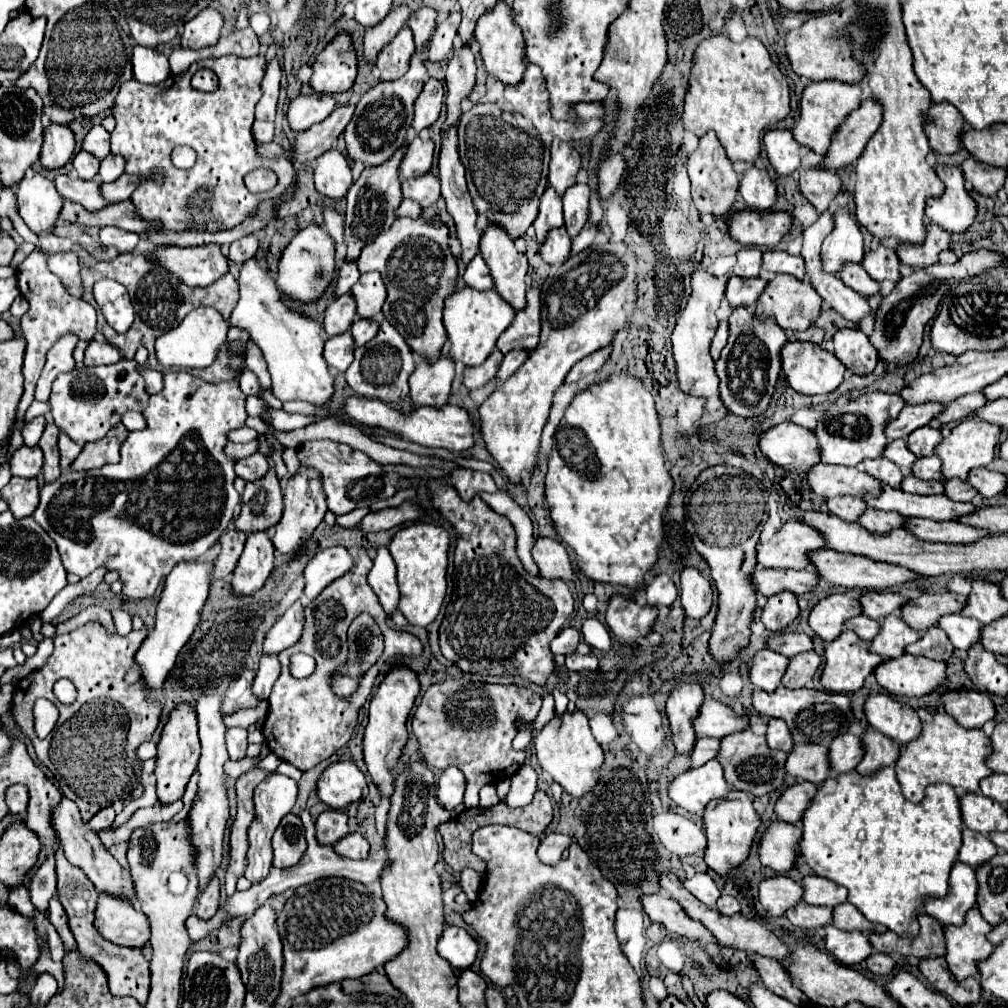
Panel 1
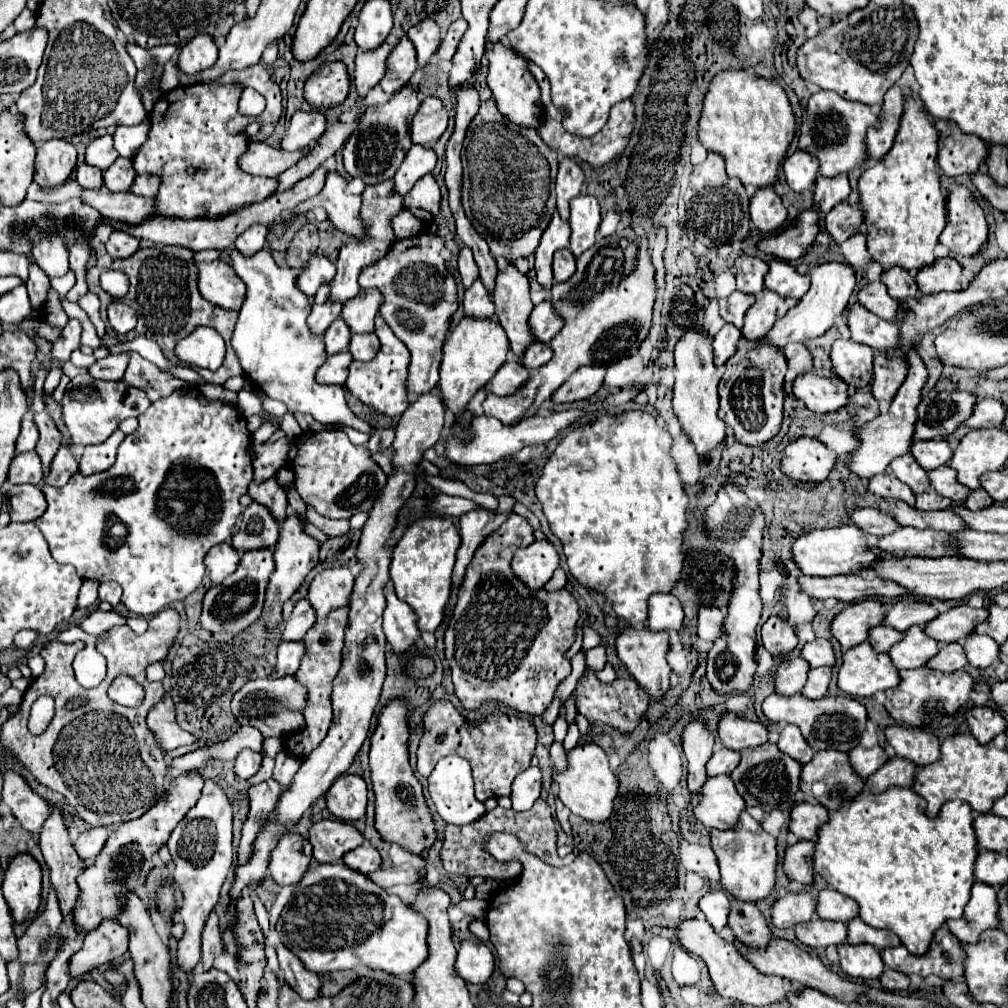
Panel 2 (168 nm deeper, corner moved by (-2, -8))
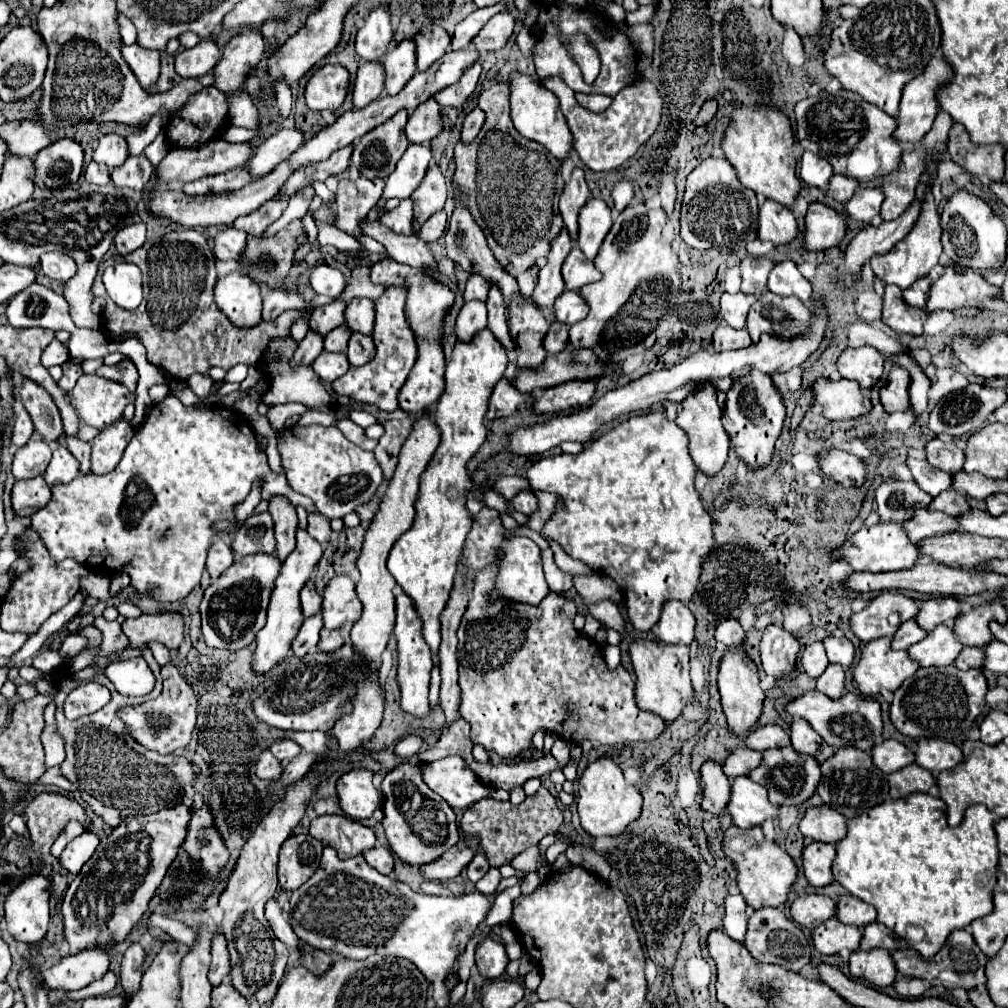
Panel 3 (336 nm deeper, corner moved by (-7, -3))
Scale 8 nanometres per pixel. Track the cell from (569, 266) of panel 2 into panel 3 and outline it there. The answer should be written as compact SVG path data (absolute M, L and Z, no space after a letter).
M572 247L564 267L562 267L562 277L566 283L566 289L570 291L580 291L584 285L594 283L602 277L602 273L596 269L596 265L582 257L582 251L578 247Z

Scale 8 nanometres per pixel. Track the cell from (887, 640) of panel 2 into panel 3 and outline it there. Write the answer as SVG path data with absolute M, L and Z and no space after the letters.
M914 619L906 621L900 625L900 629L896 631L896 635L892 637L892 649L908 649L910 645L922 641L924 637L928 637L928 631L924 631L922 627L916 625Z

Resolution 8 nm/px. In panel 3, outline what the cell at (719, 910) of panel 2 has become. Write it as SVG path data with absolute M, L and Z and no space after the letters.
M740 893L728 895L724 901L724 931L736 939L736 941L744 941L746 935L746 921L748 921L748 913L746 913L746 901Z

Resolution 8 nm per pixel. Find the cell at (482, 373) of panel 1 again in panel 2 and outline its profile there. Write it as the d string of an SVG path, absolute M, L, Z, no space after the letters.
M507 356L505 366L501 366L501 370L497 370L497 374L489 380L489 386L483 386L483 390L487 394L497 394L497 396L507 396L513 394L525 380L529 378L529 370L523 368L515 356Z

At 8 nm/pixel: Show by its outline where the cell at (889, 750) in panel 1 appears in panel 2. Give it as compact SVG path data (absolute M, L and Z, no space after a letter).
M893 756L889 758L889 762L885 762L885 766L881 766L881 770L877 770L877 774L865 778L865 786L871 792L879 794L885 792L889 786L911 786L913 774L915 774L913 762L901 756Z

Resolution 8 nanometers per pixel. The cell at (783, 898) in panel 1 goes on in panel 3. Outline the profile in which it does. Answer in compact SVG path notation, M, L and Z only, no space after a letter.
M800 895L792 903L790 913L798 925L806 929L816 929L822 921L836 915L836 901L828 895Z

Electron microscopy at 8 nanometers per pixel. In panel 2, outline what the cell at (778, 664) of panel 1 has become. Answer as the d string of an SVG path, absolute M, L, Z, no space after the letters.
M803 658L781 662L775 672L775 692L781 696L797 694L807 680L807 672L809 672L809 666Z

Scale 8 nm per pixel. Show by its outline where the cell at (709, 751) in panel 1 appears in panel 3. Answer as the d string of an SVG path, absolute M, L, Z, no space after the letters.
M740 747L736 749L728 759L726 759L726 765L724 765L724 773L734 779L734 777L740 777L740 775L748 775L752 769L756 769L758 765L762 763L762 753L760 751L754 751L754 749L748 749L748 747Z

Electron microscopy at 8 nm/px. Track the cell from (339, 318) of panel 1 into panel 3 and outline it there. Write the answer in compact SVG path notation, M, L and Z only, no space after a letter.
M340 325L336 329L332 329L326 337L324 337L324 349L330 351L330 353L336 353L336 351L346 351L346 345L348 345L348 339L350 339L352 331L348 329L348 325Z

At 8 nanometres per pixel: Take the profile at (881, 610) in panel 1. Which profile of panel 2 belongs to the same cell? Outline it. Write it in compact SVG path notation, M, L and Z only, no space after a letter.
M901 598L899 602L891 604L887 608L885 616L885 626L893 626L895 630L907 630L909 626L925 626L929 620L937 616L937 610L933 610L927 602L923 600L911 600L911 598Z

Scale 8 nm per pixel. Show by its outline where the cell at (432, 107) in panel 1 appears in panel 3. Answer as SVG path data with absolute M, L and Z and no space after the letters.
M434 99L424 101L418 105L414 113L408 117L406 125L406 137L410 143L426 145L430 143L438 133L442 131L442 117L440 117L440 105Z

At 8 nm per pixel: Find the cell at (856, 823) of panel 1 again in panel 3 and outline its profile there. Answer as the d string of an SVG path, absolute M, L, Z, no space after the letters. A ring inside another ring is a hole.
M912 793L908 797L902 797L898 801L890 801L890 803L882 803L878 807L872 807L868 813L860 813L860 817L856 819L850 819L848 821L848 835L836 845L836 859L834 859L834 865L832 865L832 871L834 871L834 879L844 887L848 889L854 897L874 905L878 909L878 921L884 923L888 929L892 929L900 939L906 939L910 943L910 947L914 947L924 959L932 959L938 949L944 945L946 937L954 931L954 929L966 929L974 919L978 917L984 917L988 913L992 913L994 909L994 903L992 903L992 895L994 895L994 889L996 889L996 875L998 875L998 857L1000 857L1000 851L996 847L996 833L994 833L994 815L984 807L984 805L972 805L968 807L966 811L966 817L962 821L960 827L948 827L946 823L946 803L938 797L932 797L928 793ZM914 929L922 929L922 941L914 941Z

